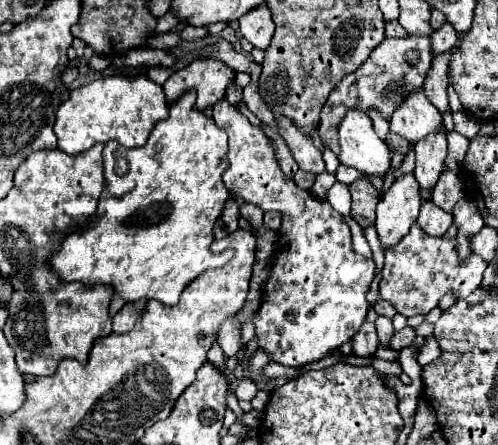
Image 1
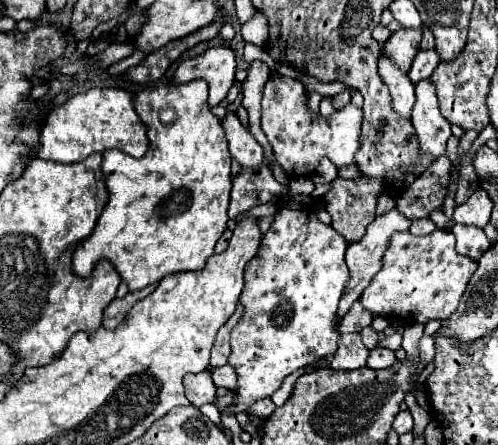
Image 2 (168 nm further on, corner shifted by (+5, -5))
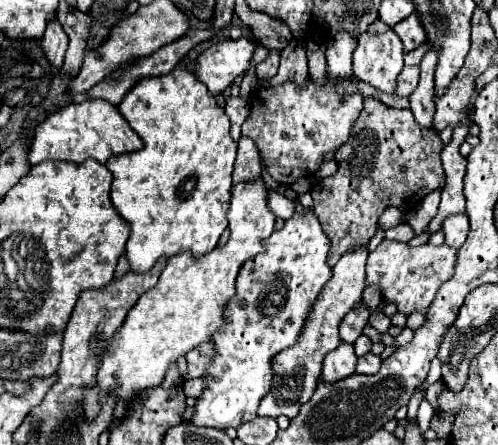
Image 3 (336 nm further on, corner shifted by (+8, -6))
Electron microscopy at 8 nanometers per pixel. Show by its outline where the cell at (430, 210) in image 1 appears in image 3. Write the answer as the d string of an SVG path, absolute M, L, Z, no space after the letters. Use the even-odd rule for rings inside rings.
M400 223L400 225L386 231L386 239L396 239L396 241L408 243L412 237L414 237L414 229L408 223Z

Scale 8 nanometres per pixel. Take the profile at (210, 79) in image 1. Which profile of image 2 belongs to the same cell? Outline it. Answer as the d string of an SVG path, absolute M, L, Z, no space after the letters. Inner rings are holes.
M227 46L207 48L197 58L183 60L175 72L173 82L185 84L193 78L205 78L209 84L209 104L217 106L235 82L235 52Z

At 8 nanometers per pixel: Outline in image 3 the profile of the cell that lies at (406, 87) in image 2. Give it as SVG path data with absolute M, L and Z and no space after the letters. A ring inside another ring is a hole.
M394 29L380 34L364 32L359 35L352 55L353 75L382 93L394 95L398 71L404 67L402 59L402 41Z

